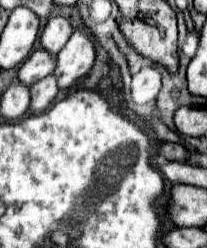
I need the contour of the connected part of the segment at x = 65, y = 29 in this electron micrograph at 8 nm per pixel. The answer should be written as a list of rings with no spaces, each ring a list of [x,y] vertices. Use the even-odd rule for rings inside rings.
[[[51,17],[41,35],[41,47],[57,55],[65,47],[71,33],[73,33],[73,27],[65,17]]]

